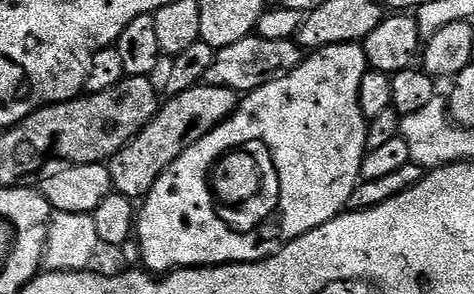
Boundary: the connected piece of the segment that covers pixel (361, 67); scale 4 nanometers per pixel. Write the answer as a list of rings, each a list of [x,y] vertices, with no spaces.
[[[359,44],[331,45],[309,52],[301,60],[298,68],[291,69],[290,72],[266,82],[260,89],[247,94],[237,104],[235,113],[227,117],[221,125],[214,127],[214,131],[198,139],[198,143],[191,145],[159,177],[148,196],[143,198],[134,226],[135,240],[140,240],[140,249],[144,252],[143,268],[153,275],[163,275],[174,269],[190,269],[198,265],[232,265],[236,261],[263,261],[265,257],[271,257],[281,243],[293,241],[304,233],[314,231],[345,212],[346,206],[351,202],[352,192],[361,180],[360,169],[362,173],[366,165],[368,121],[362,115],[362,107],[358,103],[358,87],[362,83],[362,75],[367,73],[369,68]]]

